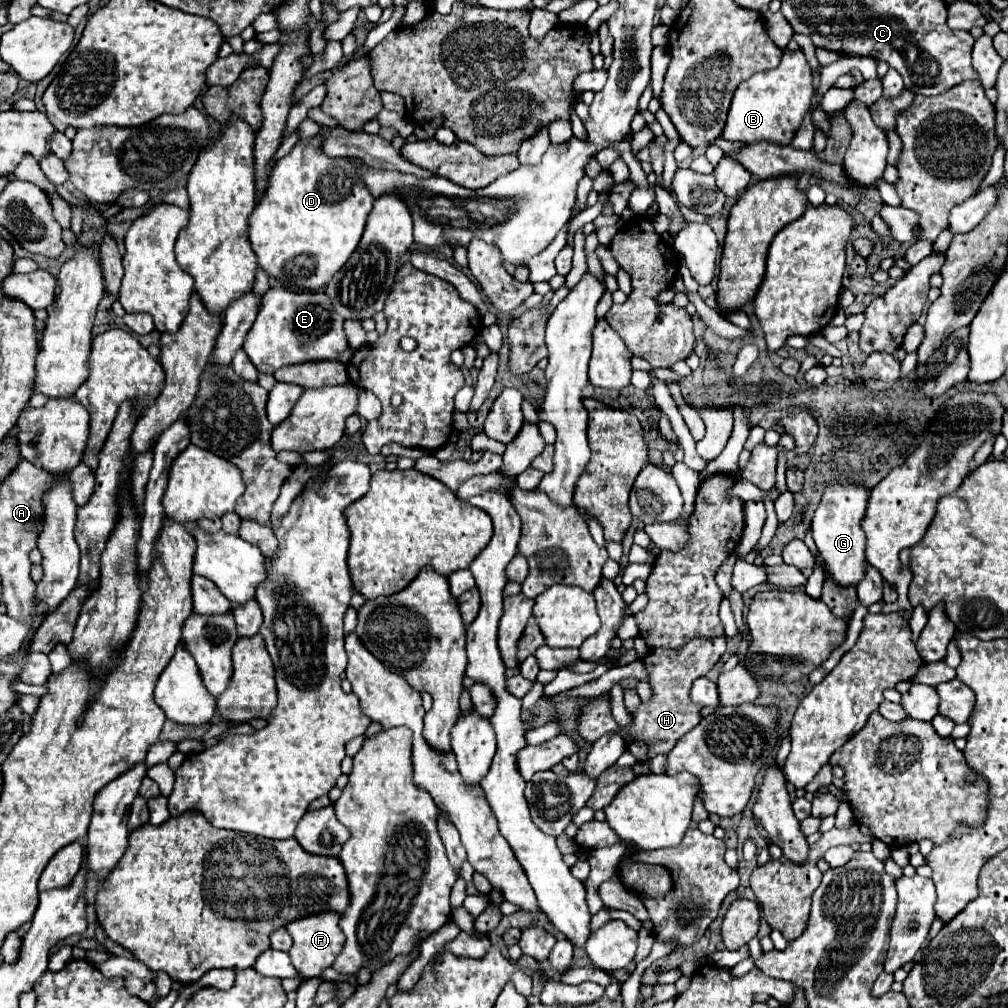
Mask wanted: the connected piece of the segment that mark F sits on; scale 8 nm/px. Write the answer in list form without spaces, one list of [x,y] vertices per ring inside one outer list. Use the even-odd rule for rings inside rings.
[[[314,913],[310,917],[302,917],[298,921],[290,921],[286,925],[288,933],[294,939],[294,945],[290,949],[290,957],[292,957],[292,965],[296,967],[298,973],[302,973],[304,977],[318,977],[324,969],[332,967],[334,959],[338,957],[338,953],[342,951],[344,945],[344,933],[338,925],[340,915],[338,913]]]

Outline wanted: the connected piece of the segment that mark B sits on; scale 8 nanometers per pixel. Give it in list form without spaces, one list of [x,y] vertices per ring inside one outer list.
[[[786,49],[782,61],[772,71],[754,73],[750,79],[738,85],[730,111],[728,121],[722,131],[722,139],[726,141],[740,141],[740,143],[754,143],[754,141],[774,141],[778,145],[788,145],[802,119],[810,107],[812,99],[812,73],[806,63],[802,51]]]

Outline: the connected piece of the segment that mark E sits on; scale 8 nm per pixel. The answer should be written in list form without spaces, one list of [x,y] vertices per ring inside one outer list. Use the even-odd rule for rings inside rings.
[[[272,287],[266,291],[258,317],[246,335],[244,351],[258,371],[274,373],[284,365],[304,361],[338,359],[348,347],[344,335],[344,317],[330,305],[330,297],[324,293],[294,293],[286,287]]]

